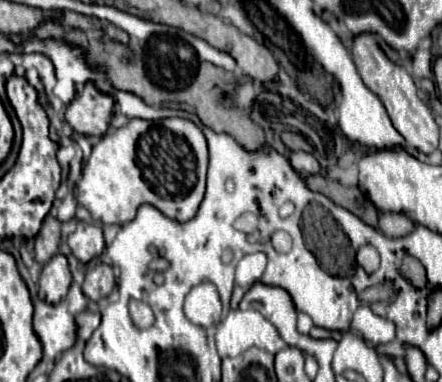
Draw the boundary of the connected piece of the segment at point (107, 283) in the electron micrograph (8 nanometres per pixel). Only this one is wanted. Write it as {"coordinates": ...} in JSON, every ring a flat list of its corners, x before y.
{"coordinates":[[97,263,93,269,87,271,85,275,85,283,83,283,83,293,93,299,99,301,103,297,109,297,109,293,115,287,115,273,113,267,107,263]]}

